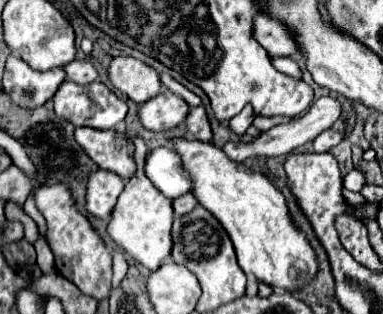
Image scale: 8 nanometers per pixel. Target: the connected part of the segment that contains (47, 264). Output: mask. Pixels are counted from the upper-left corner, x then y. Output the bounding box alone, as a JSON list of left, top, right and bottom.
[34,236,54,272]

